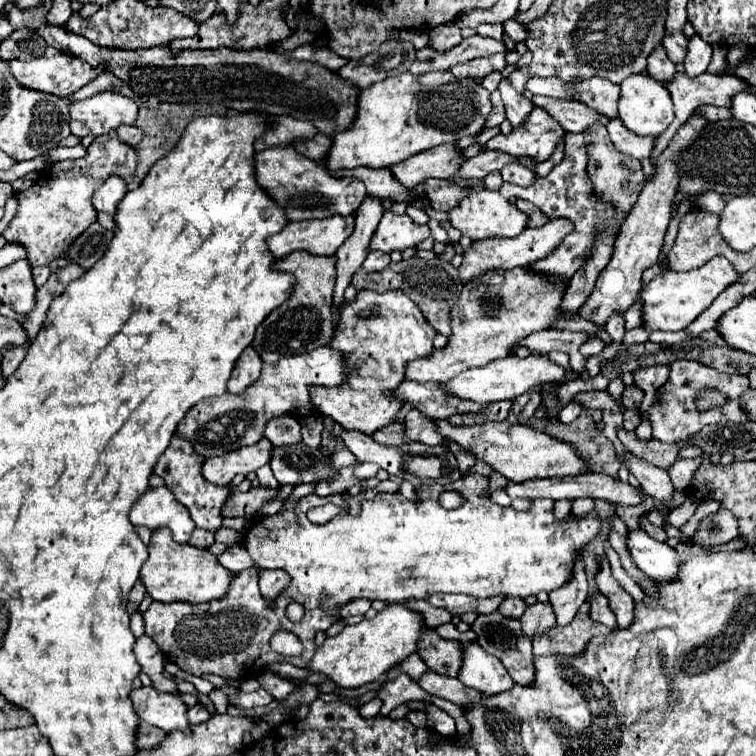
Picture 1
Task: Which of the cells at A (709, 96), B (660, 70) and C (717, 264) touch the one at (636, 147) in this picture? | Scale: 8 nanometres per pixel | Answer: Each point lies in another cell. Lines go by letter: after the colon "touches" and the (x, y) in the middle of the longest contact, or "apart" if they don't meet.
A: touches (652, 148)
B: apart
C: apart

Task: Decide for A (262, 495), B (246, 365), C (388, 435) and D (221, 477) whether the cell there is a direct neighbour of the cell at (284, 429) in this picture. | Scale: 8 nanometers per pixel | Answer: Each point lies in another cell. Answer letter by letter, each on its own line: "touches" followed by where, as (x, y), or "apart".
A: apart
B: apart
C: apart
D: touches (268, 440)

